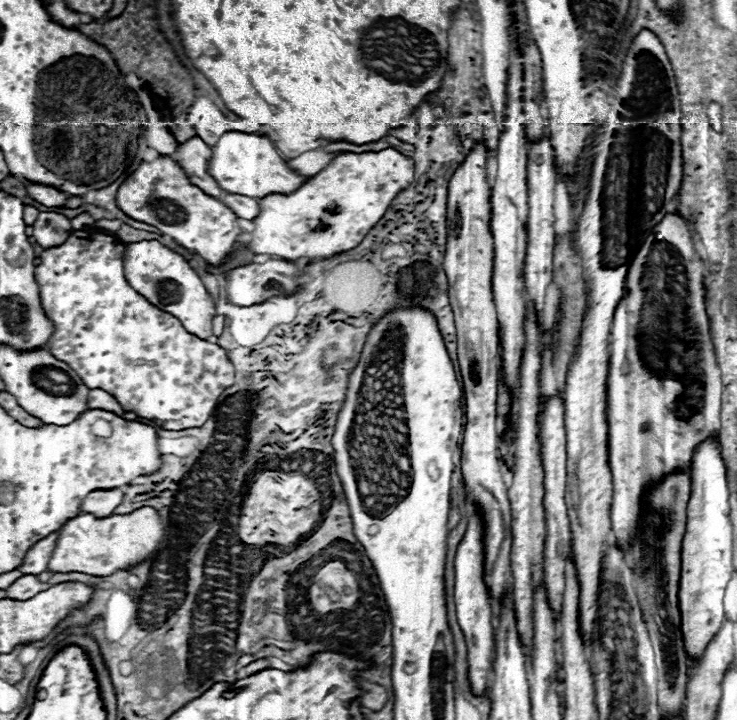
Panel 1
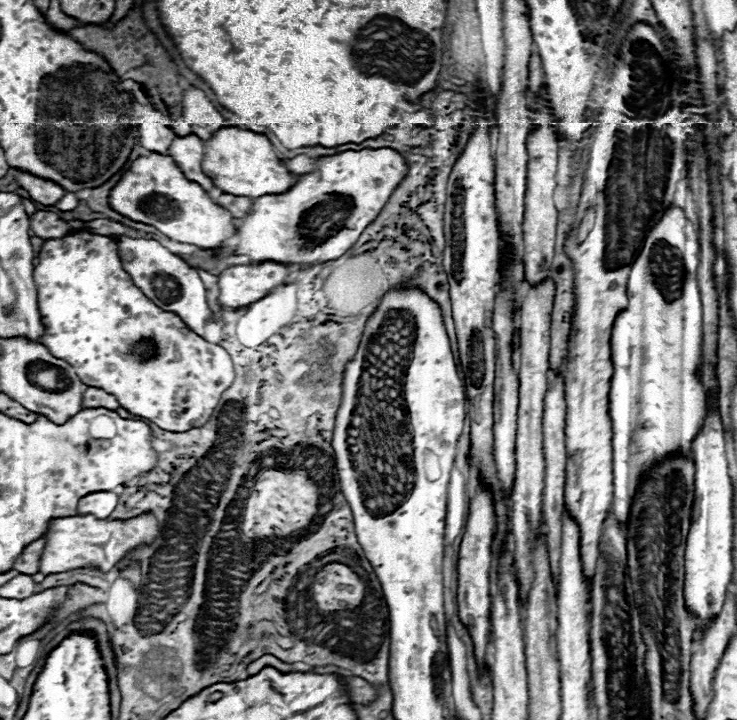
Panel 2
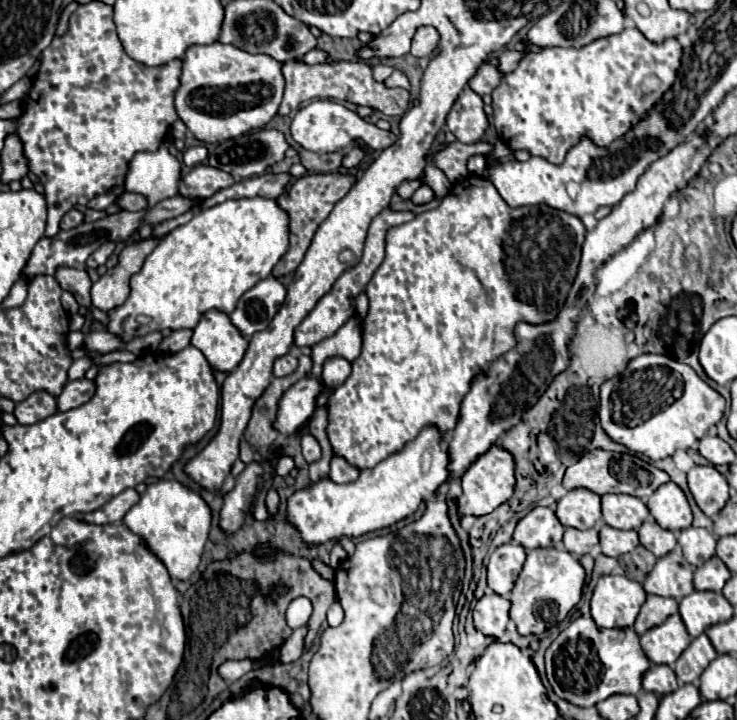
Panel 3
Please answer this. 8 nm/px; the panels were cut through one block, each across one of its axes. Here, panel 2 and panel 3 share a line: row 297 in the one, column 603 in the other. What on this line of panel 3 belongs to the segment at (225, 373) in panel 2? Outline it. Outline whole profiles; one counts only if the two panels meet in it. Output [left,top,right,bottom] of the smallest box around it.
[492,26,682,164]

